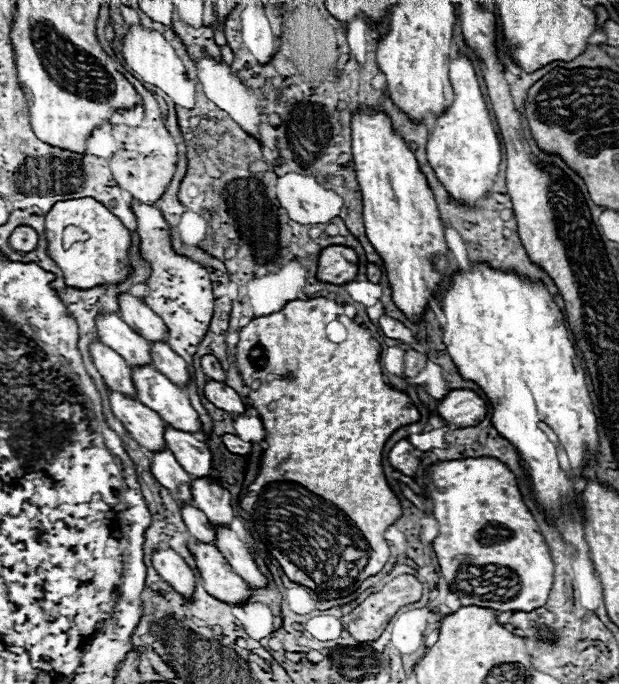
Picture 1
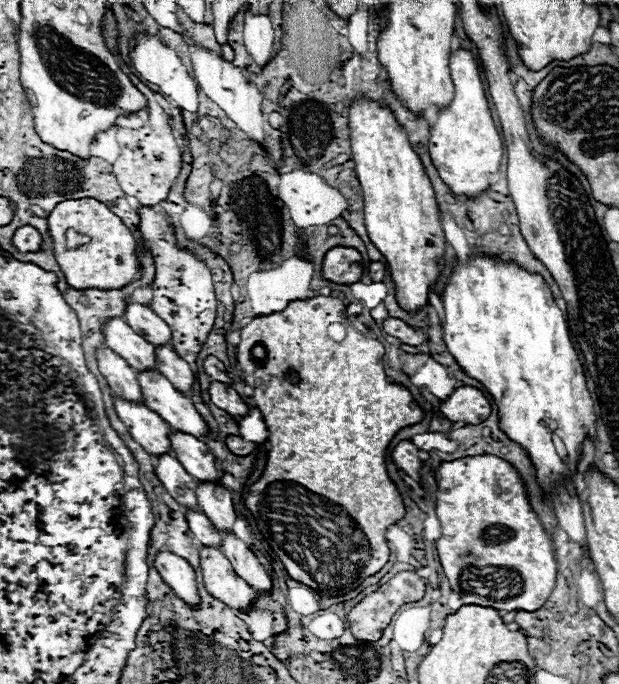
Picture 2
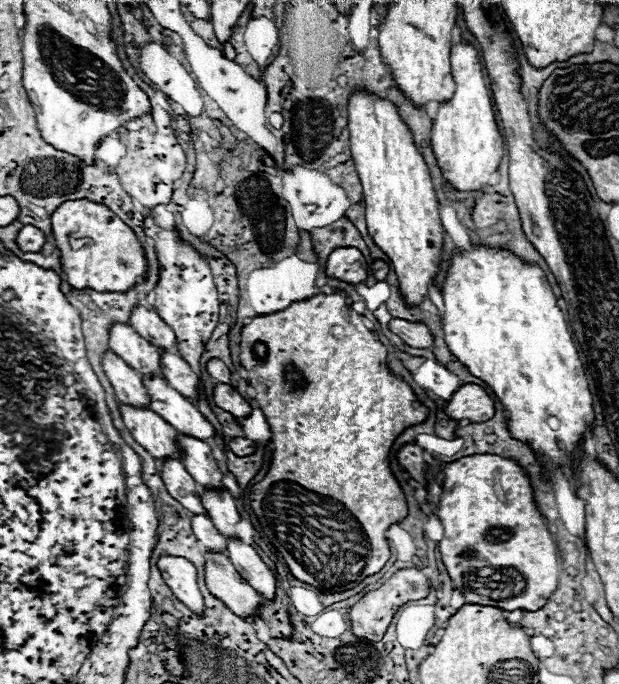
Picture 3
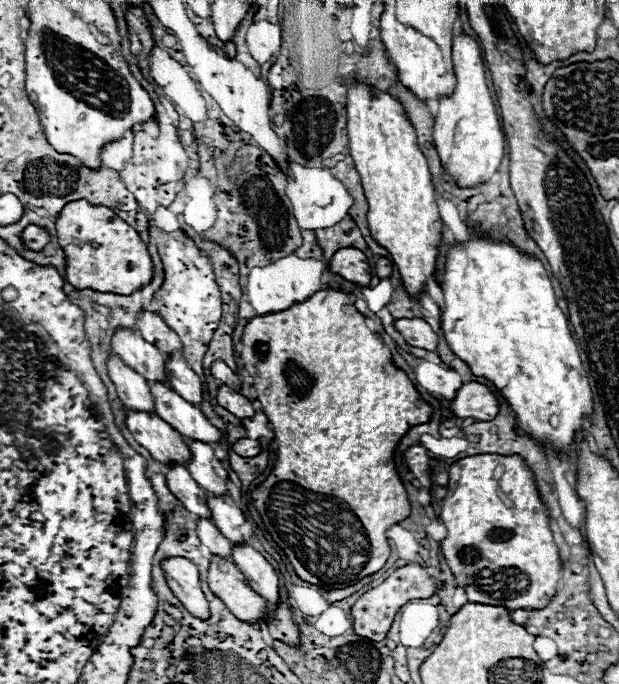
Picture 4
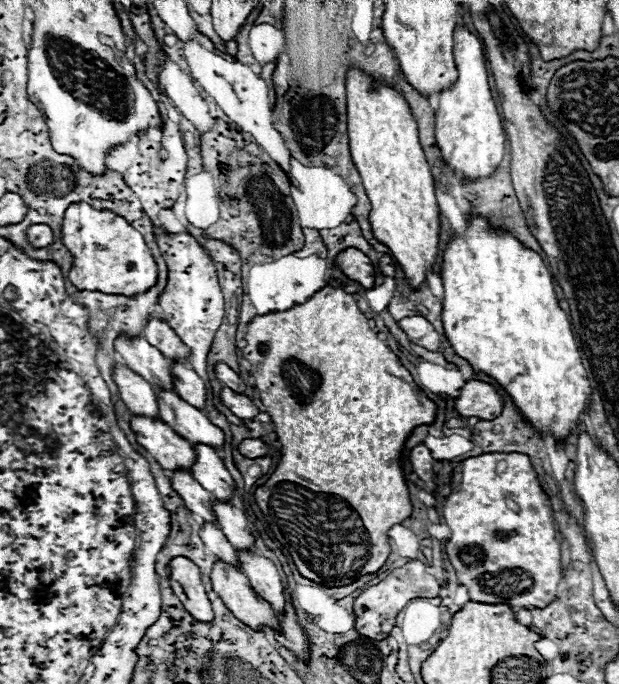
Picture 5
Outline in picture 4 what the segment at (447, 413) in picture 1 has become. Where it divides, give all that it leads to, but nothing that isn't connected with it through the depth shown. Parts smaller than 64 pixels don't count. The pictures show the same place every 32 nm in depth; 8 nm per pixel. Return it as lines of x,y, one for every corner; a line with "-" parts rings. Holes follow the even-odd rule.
468,382
458,390
452,402
452,412
458,418
474,418
476,422
482,422
496,418
496,414
500,412
500,400
490,386

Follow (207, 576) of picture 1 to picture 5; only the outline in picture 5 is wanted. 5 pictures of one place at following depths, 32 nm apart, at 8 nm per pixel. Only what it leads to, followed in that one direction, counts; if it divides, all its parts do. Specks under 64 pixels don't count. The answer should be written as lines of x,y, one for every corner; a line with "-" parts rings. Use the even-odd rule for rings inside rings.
216,562
216,570
212,570
212,590
222,598
222,602
232,610
232,614
236,618
240,618
240,622
252,626
252,630
260,632
260,630
264,630
264,626
280,630
280,622
278,622
274,610
270,608
270,604
250,586
250,580
242,572
234,570
232,566
228,566
224,562

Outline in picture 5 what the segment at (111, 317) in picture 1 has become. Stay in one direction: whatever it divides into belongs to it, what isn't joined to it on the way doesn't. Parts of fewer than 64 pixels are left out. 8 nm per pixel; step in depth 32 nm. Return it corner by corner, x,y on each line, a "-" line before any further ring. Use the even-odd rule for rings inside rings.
120,336
120,338
116,338
114,348
122,356
126,366
132,372
140,374
150,386
158,386
158,388
176,392
174,378
172,378
172,362
166,360
144,338
128,340
126,336

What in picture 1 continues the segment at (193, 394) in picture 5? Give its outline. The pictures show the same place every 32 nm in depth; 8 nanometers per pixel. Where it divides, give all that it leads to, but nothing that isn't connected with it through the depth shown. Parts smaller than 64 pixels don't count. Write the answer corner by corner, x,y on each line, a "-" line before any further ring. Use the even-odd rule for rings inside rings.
164,342
152,344
152,362
154,362
154,368
160,370
170,382
174,382
180,388
188,386
190,382
188,364
168,344

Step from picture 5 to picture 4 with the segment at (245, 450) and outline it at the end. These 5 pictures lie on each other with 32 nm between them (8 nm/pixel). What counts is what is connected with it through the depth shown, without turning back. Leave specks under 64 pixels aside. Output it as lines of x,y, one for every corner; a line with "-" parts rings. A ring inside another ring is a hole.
242,438
234,444
234,450
240,454
240,456
246,456
246,458
252,458
252,456
258,456
262,452
262,444
258,440
250,440
250,438

